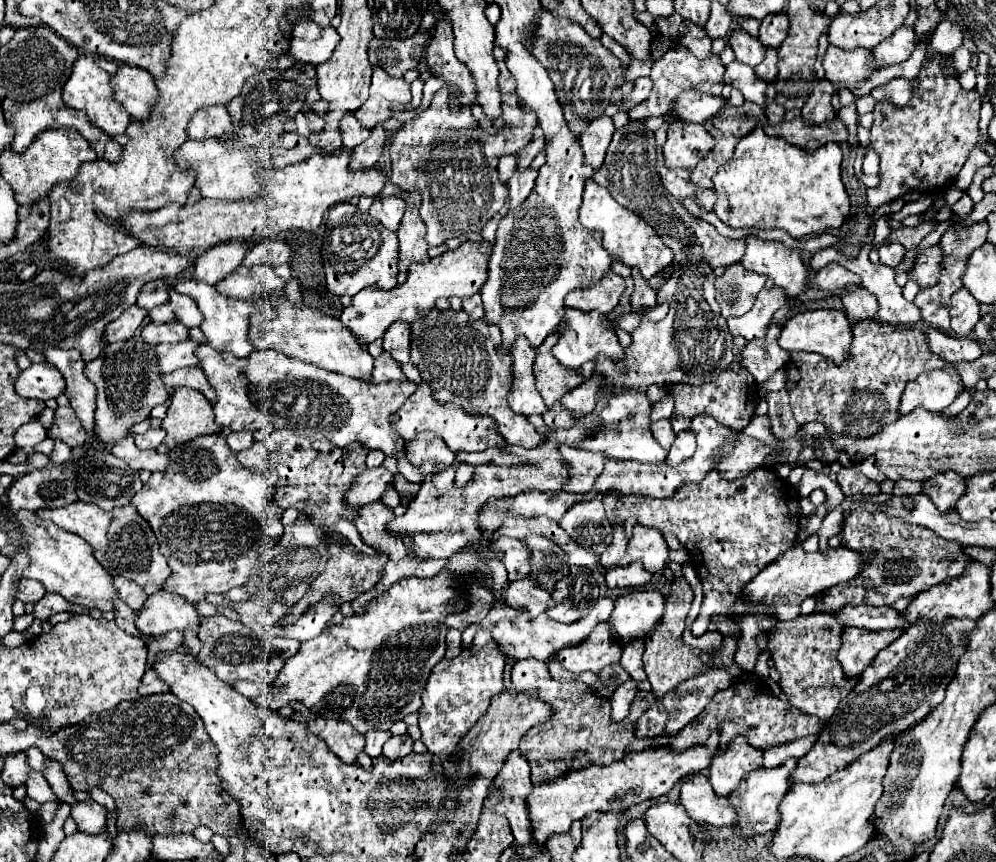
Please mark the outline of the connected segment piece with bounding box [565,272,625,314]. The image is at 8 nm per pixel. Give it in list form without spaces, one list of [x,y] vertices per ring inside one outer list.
[[[607,272],[607,276],[601,278],[601,282],[587,290],[575,290],[565,298],[567,308],[577,308],[583,312],[599,310],[601,314],[609,314],[617,304],[619,296],[625,290],[623,276],[615,272]]]

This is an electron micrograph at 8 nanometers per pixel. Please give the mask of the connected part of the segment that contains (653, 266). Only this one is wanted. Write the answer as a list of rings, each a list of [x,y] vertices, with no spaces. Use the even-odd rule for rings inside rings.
[[[589,178],[585,184],[579,220],[587,230],[599,230],[603,234],[605,250],[611,256],[621,258],[621,262],[627,264],[629,268],[637,268],[645,280],[649,280],[653,274],[657,274],[661,268],[667,268],[673,262],[673,250],[663,244],[659,234],[655,234],[653,228],[647,222],[643,222],[641,216],[617,204],[613,196],[607,192],[607,188],[599,186],[593,178]]]

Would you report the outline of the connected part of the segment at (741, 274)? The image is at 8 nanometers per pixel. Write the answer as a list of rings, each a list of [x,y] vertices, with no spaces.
[[[741,264],[727,266],[724,274],[717,277],[716,283],[721,315],[728,319],[749,312],[765,280],[765,276],[743,270]]]

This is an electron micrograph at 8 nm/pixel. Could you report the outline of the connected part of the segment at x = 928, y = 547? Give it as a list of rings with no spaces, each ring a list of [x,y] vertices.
[[[858,466],[842,467],[837,474],[837,482],[846,496],[853,496],[851,516],[845,518],[841,530],[841,544],[859,552],[875,552],[877,556],[857,578],[849,580],[847,584],[837,584],[825,592],[825,604],[831,608],[831,612],[841,610],[845,604],[861,604],[861,600],[871,606],[893,604],[901,596],[919,594],[943,582],[945,578],[963,574],[965,562],[969,558],[963,554],[961,544],[947,542],[929,528],[911,526],[897,518],[887,518],[879,510],[879,504],[859,504],[859,494],[877,494],[879,484],[864,476]]]

